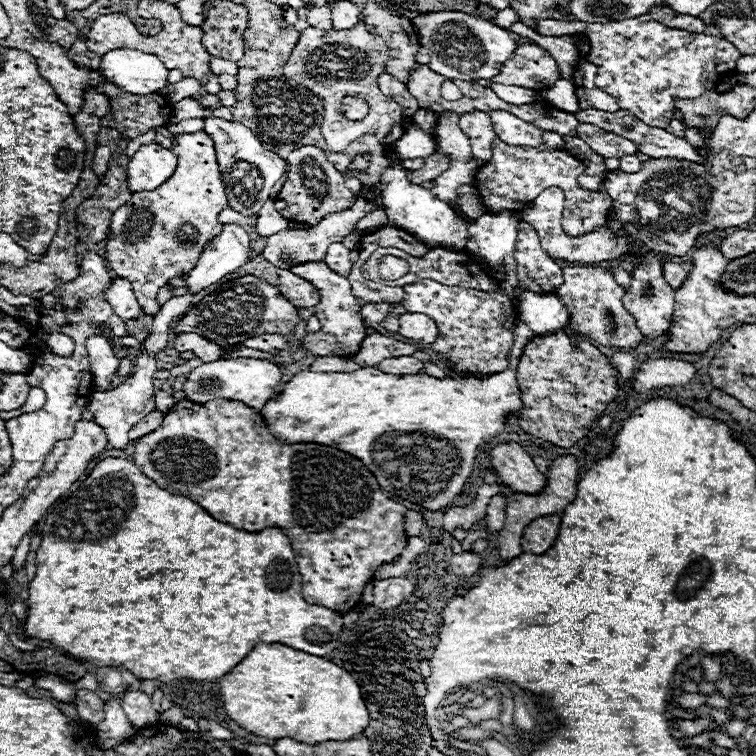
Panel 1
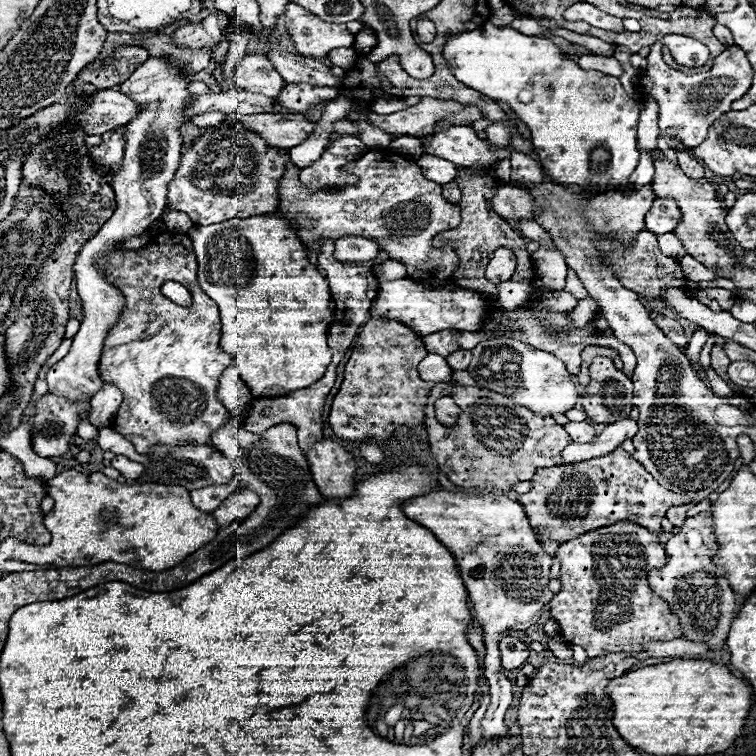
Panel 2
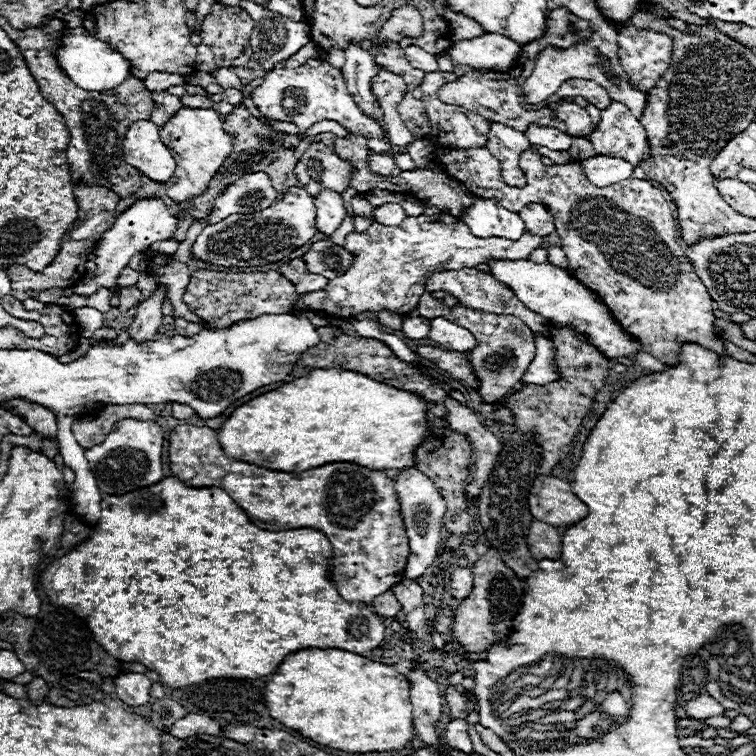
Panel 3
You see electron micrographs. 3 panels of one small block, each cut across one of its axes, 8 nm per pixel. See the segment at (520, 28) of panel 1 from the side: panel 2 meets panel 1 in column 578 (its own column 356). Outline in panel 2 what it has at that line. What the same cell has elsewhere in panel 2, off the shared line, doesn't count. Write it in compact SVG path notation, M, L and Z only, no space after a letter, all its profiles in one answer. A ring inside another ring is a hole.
M334 48L328 52L328 60L332 62L332 66L340 66L344 70L350 70L360 56L362 54L356 54L354 48Z

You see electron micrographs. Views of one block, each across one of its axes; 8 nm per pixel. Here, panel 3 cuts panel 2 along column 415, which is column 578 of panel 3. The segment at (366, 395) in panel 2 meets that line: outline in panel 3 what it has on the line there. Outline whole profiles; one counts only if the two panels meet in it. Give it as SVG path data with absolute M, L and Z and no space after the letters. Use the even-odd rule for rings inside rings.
M548 324L548 328L548 338L556 348L554 364L560 380L546 386L524 384L520 392L502 398L504 406L514 416L512 424L516 430L510 434L510 440L504 442L478 500L478 520L486 532L486 540L502 554L506 566L510 566L522 580L538 570L538 560L530 556L526 544L528 526L534 520L526 506L530 486L540 474L550 476L554 466L566 458L572 438L590 410L594 394L606 384L610 368L610 360L598 348L594 348L584 334L556 324Z

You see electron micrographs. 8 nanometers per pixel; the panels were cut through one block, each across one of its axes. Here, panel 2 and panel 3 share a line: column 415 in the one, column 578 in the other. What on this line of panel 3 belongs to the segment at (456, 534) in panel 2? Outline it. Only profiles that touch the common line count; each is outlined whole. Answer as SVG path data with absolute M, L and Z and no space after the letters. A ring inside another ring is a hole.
M546 476L546 478L536 478L536 482L530 488L530 496L528 496L528 508L530 514L540 520L540 522L550 522L552 526L570 526L576 524L580 518L584 518L588 514L586 504L572 494L572 488L568 482L556 478L556 476Z

